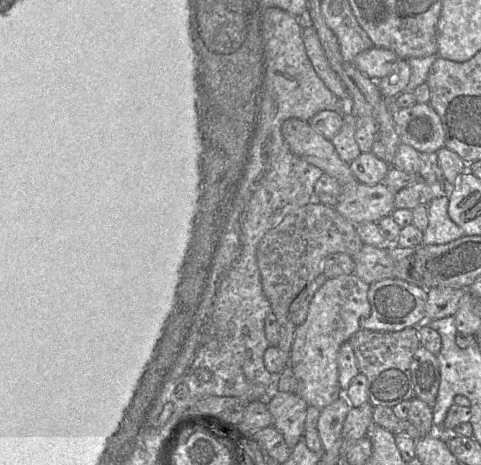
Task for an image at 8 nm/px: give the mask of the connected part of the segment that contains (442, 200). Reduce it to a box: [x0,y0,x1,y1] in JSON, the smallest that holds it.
[422,194,465,244]

